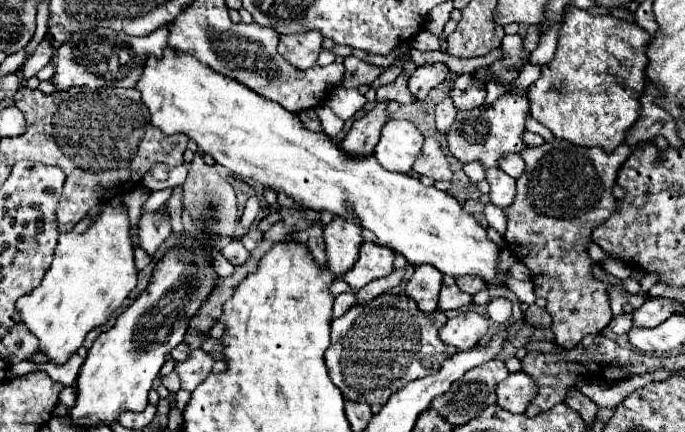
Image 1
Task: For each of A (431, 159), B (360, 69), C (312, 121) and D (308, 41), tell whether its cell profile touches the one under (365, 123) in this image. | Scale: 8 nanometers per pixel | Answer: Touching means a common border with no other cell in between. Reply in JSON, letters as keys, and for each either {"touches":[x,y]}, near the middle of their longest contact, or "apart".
{"A":"apart","B":"apart","C":"apart","D":"apart"}

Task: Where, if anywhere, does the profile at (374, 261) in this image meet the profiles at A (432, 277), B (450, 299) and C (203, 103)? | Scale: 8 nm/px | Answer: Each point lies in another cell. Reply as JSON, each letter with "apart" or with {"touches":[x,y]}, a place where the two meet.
{"A":"apart","B":"apart","C":{"touches":[384,245]}}

